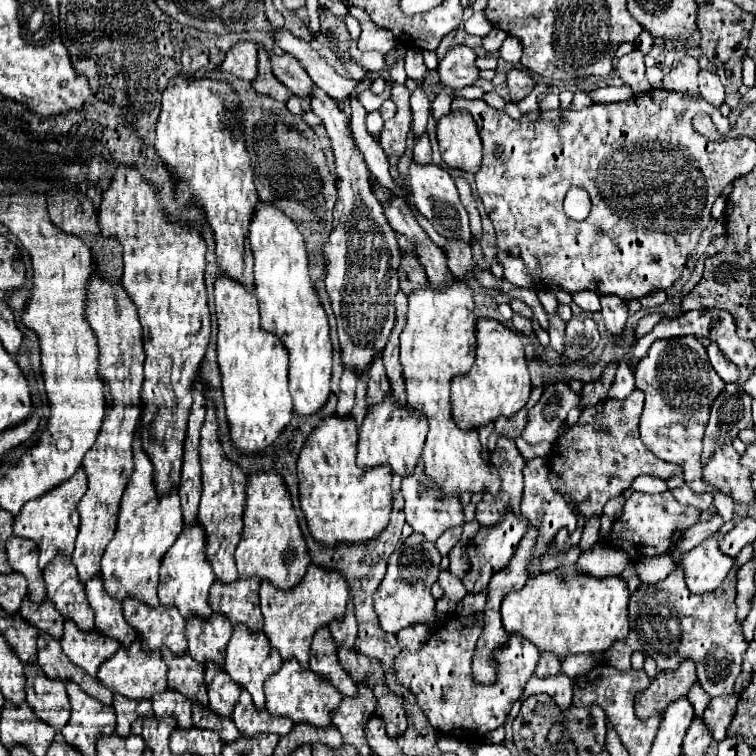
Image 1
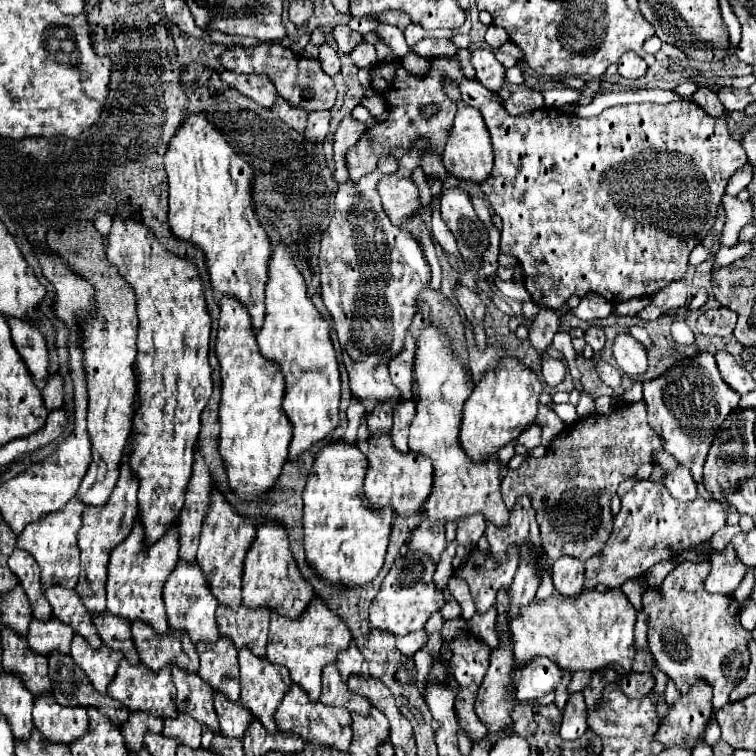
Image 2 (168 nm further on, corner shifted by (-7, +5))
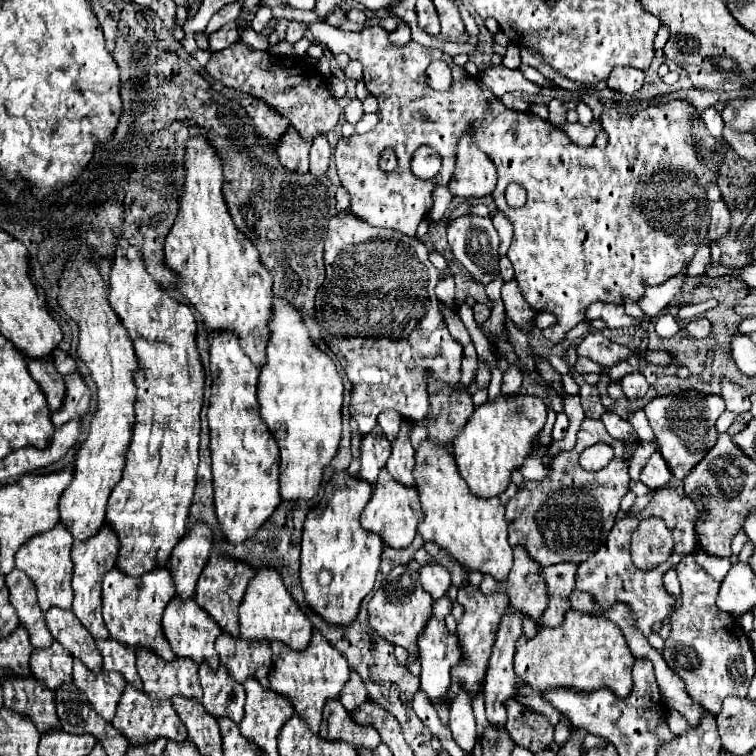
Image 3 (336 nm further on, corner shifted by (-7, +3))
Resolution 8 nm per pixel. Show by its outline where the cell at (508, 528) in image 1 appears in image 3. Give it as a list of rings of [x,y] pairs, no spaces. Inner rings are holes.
[[[467,585],[467,587],[461,587],[459,589],[459,595],[457,595],[457,601],[465,607],[465,613],[461,617],[461,621],[457,623],[457,631],[459,631],[459,643],[461,643],[461,651],[463,651],[463,657],[461,661],[453,667],[451,671],[451,689],[449,689],[449,701],[453,701],[459,685],[469,685],[469,693],[477,693],[479,689],[479,683],[483,681],[483,673],[487,669],[487,659],[491,655],[491,647],[493,647],[493,641],[495,641],[495,633],[497,633],[497,623],[499,623],[499,617],[505,609],[505,603],[509,601],[505,597],[505,591],[497,591],[497,593],[491,593],[491,595],[483,595],[479,587],[473,587],[473,585]]]

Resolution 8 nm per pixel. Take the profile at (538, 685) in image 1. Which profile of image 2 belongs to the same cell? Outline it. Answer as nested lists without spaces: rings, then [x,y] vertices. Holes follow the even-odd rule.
[[[573,695],[567,701],[563,721],[561,721],[561,739],[575,741],[587,731],[587,709],[583,703],[583,695]]]

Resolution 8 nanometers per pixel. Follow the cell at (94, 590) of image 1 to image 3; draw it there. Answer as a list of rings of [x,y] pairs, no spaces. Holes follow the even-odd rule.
[[[109,637],[105,641],[95,641],[97,649],[103,655],[103,669],[105,671],[119,671],[127,683],[141,689],[141,679],[135,669],[135,649],[129,649],[129,645],[121,645],[121,641]]]

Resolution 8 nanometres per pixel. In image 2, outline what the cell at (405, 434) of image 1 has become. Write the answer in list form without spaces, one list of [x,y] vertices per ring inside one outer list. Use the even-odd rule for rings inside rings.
[[[375,435],[367,441],[367,459],[369,459],[369,467],[367,467],[367,475],[365,475],[365,499],[369,501],[369,509],[375,509],[379,511],[381,507],[383,509],[391,509],[395,515],[399,517],[411,517],[411,515],[417,515],[423,507],[423,503],[427,501],[427,497],[431,495],[431,485],[433,485],[433,469],[431,469],[431,463],[429,459],[421,459],[421,455],[413,455],[411,451],[407,453],[399,453],[389,435]]]

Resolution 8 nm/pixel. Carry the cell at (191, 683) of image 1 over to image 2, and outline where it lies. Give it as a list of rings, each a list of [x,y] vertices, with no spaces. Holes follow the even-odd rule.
[[[177,667],[173,669],[173,685],[177,689],[177,711],[191,715],[195,721],[217,733],[219,719],[213,709],[213,689],[203,683],[199,675],[185,675],[185,671],[177,671]]]

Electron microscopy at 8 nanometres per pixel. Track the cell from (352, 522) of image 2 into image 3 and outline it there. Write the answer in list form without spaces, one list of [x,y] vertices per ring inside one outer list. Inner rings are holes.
[[[347,471],[331,475],[325,485],[325,497],[319,507],[307,513],[301,539],[301,585],[305,601],[325,621],[333,625],[349,625],[359,613],[359,605],[375,585],[375,575],[381,563],[383,541],[377,533],[361,529],[359,515],[371,497],[371,485],[361,477],[353,477]],[[323,569],[331,569],[331,583],[319,585]]]

